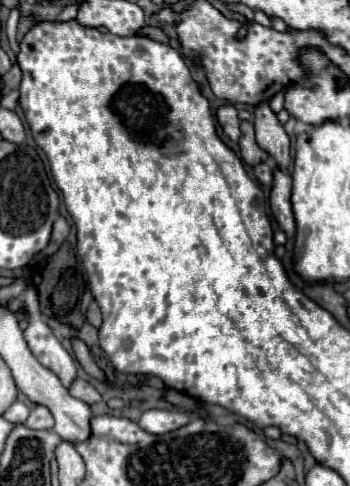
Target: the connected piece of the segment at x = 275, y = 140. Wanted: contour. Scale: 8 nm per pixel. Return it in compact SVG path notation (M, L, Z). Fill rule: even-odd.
M261 102L255 108L255 132L257 132L257 144L275 160L277 168L285 172L291 162L289 136L277 122L277 116L267 102Z

